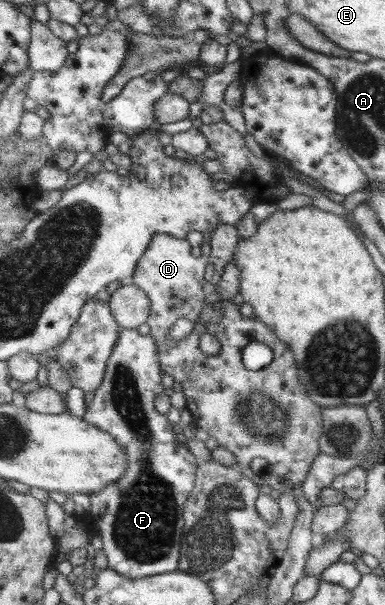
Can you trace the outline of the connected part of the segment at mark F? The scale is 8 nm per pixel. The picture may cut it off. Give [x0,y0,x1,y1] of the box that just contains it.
[79,328,201,579]

